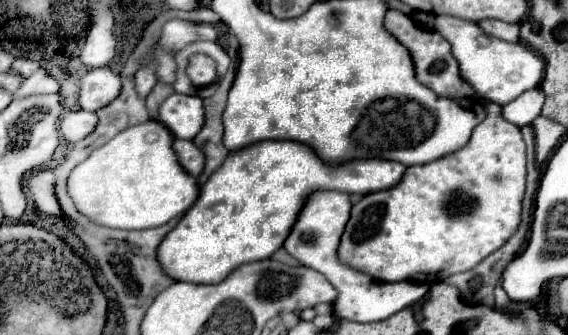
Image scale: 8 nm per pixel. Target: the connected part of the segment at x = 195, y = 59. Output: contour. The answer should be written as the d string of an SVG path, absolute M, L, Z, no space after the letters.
M194 54L194 56L190 56L190 62L188 62L188 70L186 72L188 72L188 76L190 76L190 80L194 84L206 86L216 76L216 64L206 54Z

